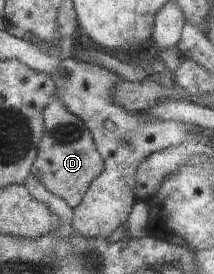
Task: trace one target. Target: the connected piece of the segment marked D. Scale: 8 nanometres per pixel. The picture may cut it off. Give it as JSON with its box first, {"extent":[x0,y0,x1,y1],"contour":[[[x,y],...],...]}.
{"extent":[32,99,105,210],"contour":[[[59,99],[47,106],[48,109],[43,109],[44,131],[38,142],[32,173],[48,191],[62,198],[74,210],[82,201],[89,185],[102,173],[105,163],[82,119],[68,111]]]}

